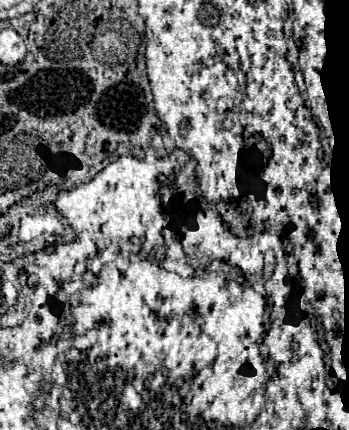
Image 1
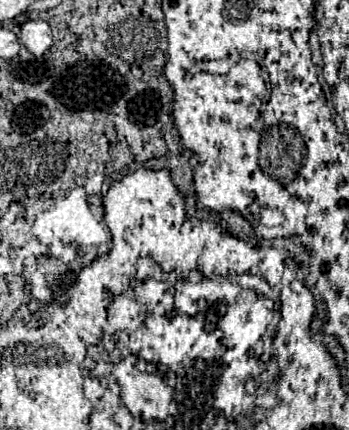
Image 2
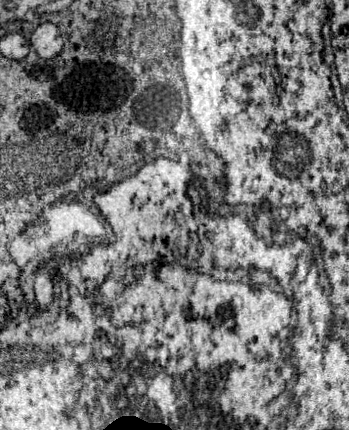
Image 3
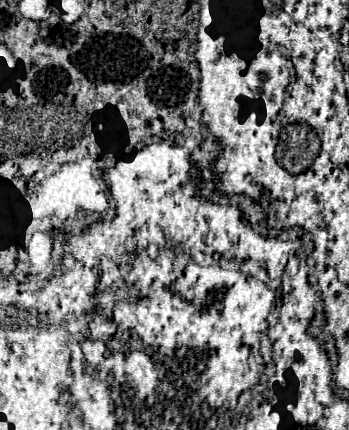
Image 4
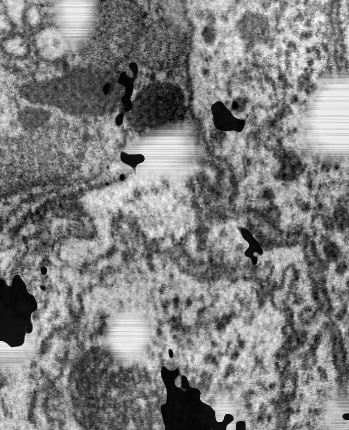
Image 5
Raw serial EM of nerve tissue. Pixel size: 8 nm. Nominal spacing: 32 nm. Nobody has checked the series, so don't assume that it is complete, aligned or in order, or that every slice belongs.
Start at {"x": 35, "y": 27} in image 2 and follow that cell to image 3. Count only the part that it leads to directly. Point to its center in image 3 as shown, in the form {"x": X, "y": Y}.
{"x": 47, "y": 41}

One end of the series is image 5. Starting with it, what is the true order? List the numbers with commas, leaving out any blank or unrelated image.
5, 1, 3, 4, 2

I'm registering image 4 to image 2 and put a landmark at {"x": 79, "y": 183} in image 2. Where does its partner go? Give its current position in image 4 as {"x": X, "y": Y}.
{"x": 92, "y": 153}

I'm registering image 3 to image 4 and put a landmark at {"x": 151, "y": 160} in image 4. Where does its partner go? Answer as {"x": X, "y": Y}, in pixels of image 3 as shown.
{"x": 147, "y": 183}

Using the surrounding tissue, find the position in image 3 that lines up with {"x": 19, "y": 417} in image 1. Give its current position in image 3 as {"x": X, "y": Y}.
{"x": 48, "y": 413}

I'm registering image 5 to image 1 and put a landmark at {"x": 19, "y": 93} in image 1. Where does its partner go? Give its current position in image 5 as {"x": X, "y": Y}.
{"x": 56, "y": 88}

